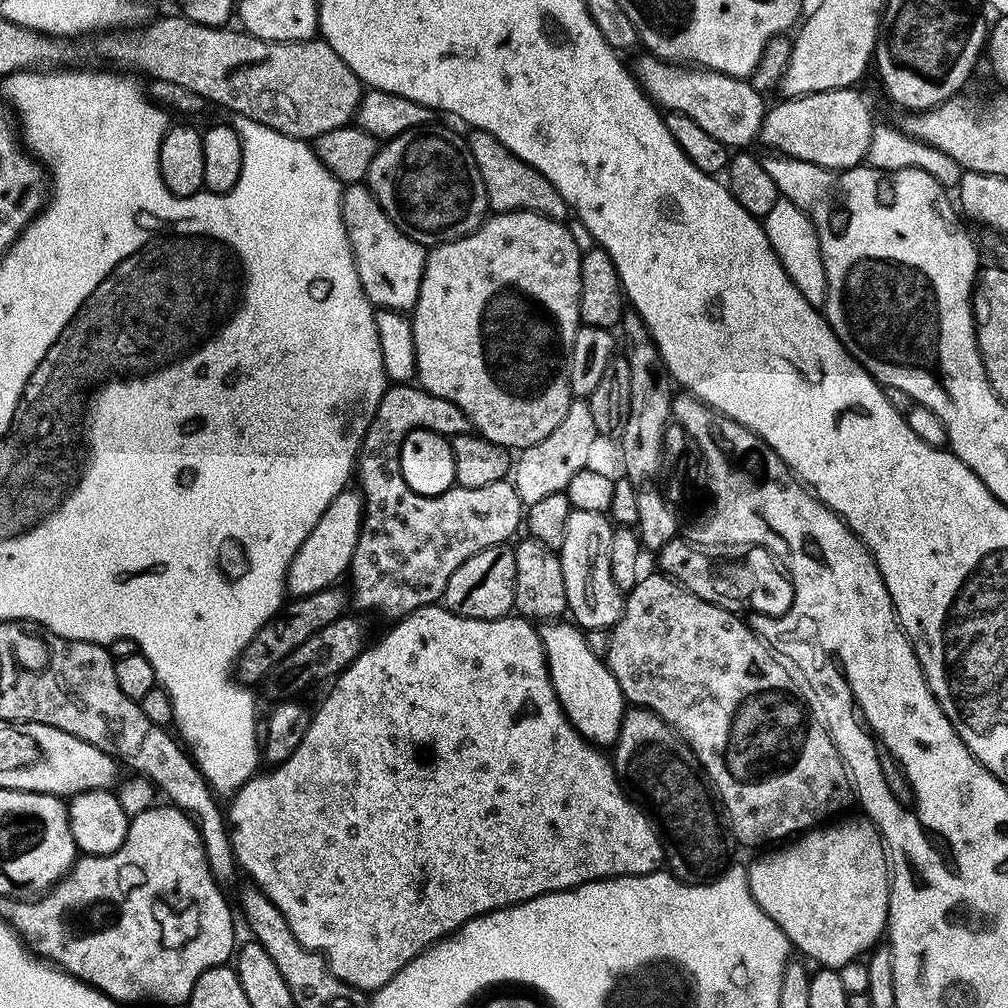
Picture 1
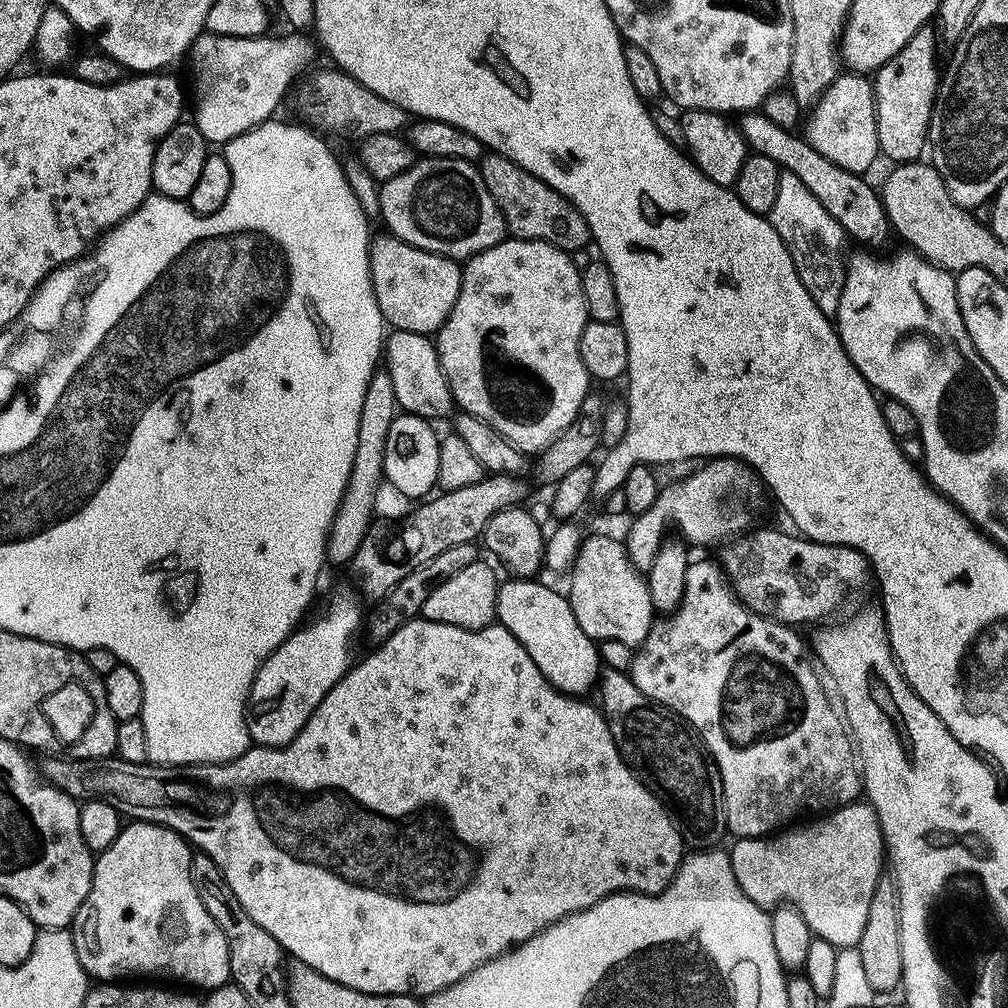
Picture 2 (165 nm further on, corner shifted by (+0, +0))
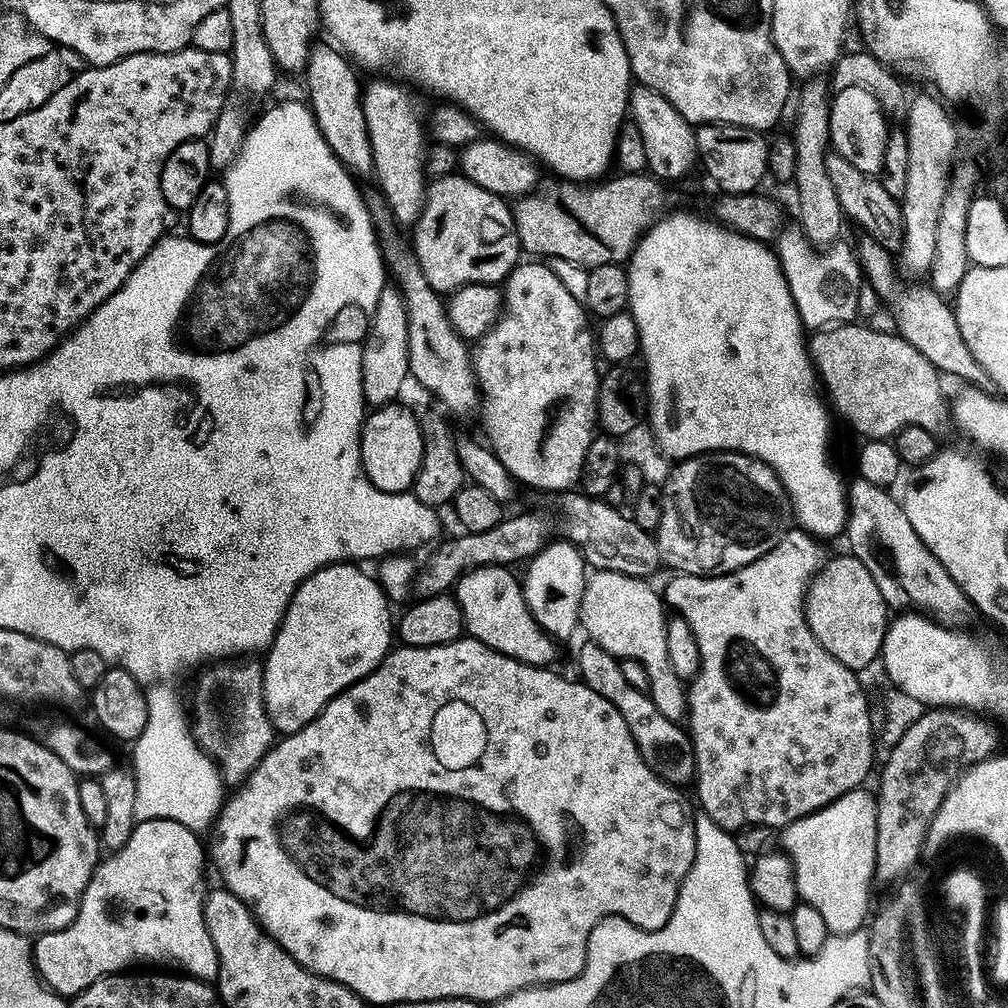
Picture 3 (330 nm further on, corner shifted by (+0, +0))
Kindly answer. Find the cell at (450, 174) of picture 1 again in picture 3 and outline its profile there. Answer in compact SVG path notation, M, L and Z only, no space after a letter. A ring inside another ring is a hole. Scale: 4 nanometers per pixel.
M462 174L437 176L427 185L420 217L411 232L412 253L426 281L439 294L454 293L467 284L499 285L522 260L520 239L505 197L474 186Z

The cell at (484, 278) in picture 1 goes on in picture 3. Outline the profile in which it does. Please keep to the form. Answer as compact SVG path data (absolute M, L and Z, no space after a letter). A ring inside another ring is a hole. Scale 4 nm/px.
M521 262L513 268L512 273L509 274L508 279L503 281L502 284L502 311L499 318L496 320L496 324L490 331L488 331L485 336L481 336L479 340L475 341L474 347L471 349L471 360L472 368L476 375L476 384L479 388L479 395L482 399L479 401L478 413L484 419L484 432L488 435L487 443L490 445L493 454L495 454L500 460L501 464L506 468L509 474L512 476L516 482L521 485L529 484L532 488L541 488L544 492L552 492L551 494L564 493L569 490L575 489L577 485L581 483L582 477L584 475L584 463L586 462L587 451L590 450L590 444L593 437L597 435L598 432L598 417L596 414L596 395L600 393L600 377L601 373L596 372L596 360L598 361L598 348L594 343L594 328L588 325L588 320L590 321L589 313L586 311L583 303L578 298L574 298L574 294L570 294L570 290L566 290L566 286L562 286L562 280L554 274L552 268L544 262L528 262L532 264L527 264L527 262Z

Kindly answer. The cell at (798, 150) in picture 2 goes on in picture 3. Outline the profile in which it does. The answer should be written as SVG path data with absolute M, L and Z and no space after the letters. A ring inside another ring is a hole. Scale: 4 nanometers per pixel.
M864 238L860 244L857 243L856 253L865 279L869 287L876 292L877 299L881 303L891 304L890 310L898 322L897 331L904 340L918 349L936 367L937 371L956 376L960 378L959 381L979 386L982 389L988 390L993 387L989 375L982 370L970 352L970 348L966 346L961 330L958 329L955 311L949 303L948 305L945 303L947 301L943 295L926 284L910 289L906 287L896 274L898 268L893 253L874 239Z

